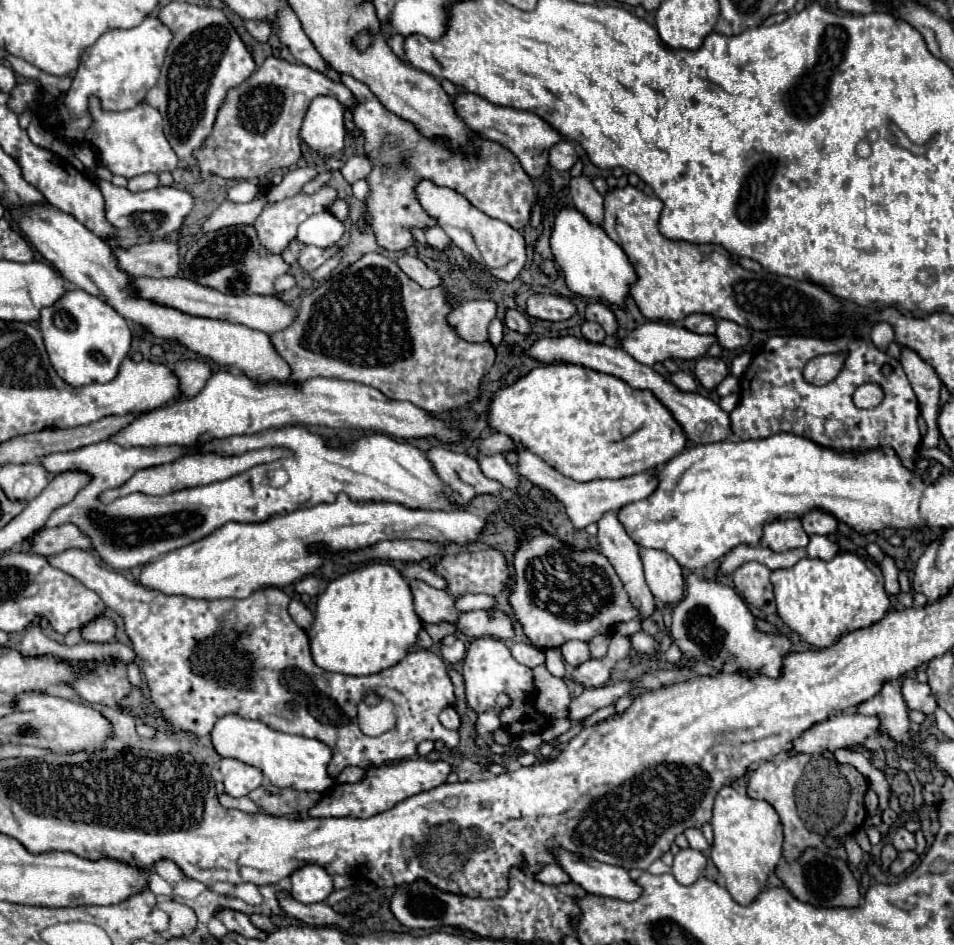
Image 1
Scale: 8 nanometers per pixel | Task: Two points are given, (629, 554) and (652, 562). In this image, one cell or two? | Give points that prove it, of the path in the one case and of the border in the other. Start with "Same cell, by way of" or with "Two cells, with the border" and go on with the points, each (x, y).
Two cells, with the border (640, 547), (639, 555), (643, 562), (645, 581), (648, 583), (649, 589), (658, 603)

